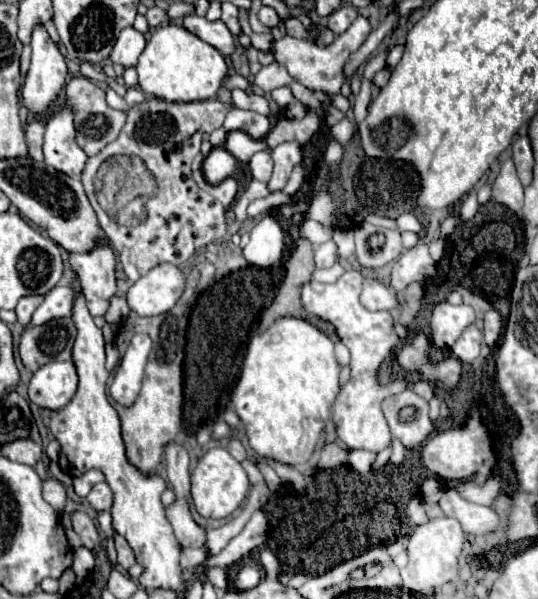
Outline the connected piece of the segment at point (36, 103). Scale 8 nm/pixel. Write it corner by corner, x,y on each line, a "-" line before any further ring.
38,24
32,30
32,64
30,70
24,78
24,86
22,86
22,102
24,106
32,112
32,114
46,114
48,110
52,110
58,94
62,92
64,84
66,84
66,76
68,76
68,68
64,62
64,56
58,52
56,44
52,42
52,38
48,36
46,28
42,24

